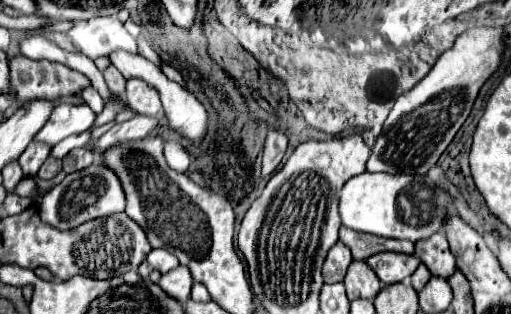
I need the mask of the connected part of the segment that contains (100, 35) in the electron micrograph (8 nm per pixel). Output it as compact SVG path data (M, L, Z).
M93 17L87 21L77 21L69 31L69 37L89 59L105 57L117 49L137 53L135 39L127 33L117 17Z

